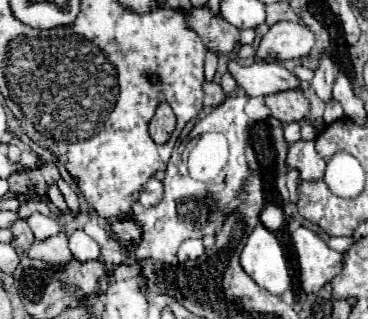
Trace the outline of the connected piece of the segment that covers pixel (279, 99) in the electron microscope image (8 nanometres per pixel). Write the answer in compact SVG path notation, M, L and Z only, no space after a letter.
M286 90L278 94L270 94L264 98L270 114L278 118L282 124L298 122L308 114L308 100L300 90Z

